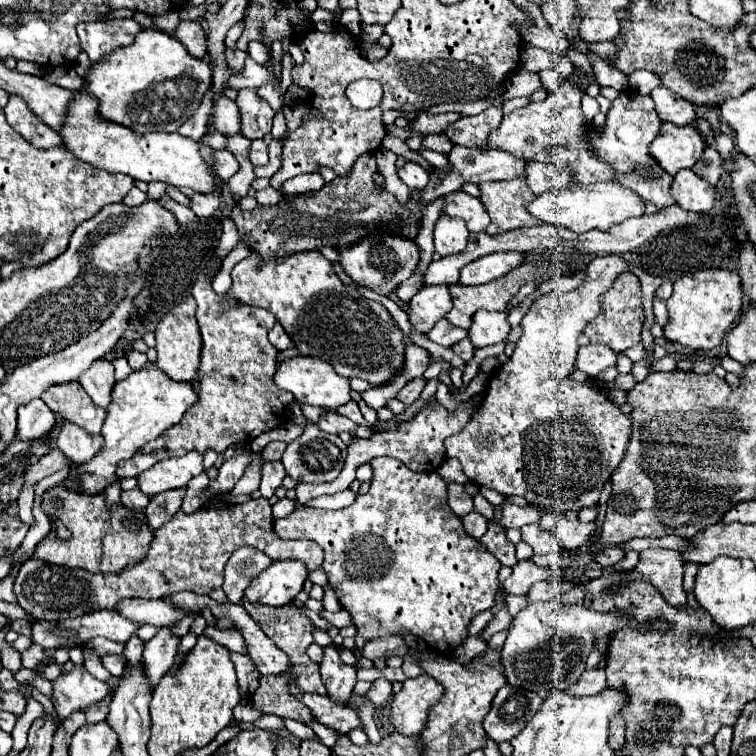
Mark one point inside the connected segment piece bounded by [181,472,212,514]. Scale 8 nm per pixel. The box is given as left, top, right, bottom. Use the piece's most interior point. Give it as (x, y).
(196, 495)

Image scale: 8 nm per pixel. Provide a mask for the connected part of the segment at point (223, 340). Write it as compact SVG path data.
M231 215L223 219L223 235L219 239L213 257L205 263L203 271L193 285L193 297L199 305L197 321L201 327L203 337L203 365L198 373L198 378L193 383L193 388L199 396L199 403L195 403L183 419L167 429L163 437L149 441L131 459L125 459L117 465L117 477L137 477L145 469L153 467L155 463L171 457L183 457L187 451L215 449L225 451L229 445L253 441L257 435L275 429L281 425L281 417L285 421L285 409L291 403L291 395L283 389L277 389L273 383L275 373L275 357L277 349L269 343L267 331L275 325L275 315L265 309L251 309L251 307L233 307L225 311L221 307L223 297L211 289L211 267L219 267L231 247L239 241L239 233L235 229L235 221Z

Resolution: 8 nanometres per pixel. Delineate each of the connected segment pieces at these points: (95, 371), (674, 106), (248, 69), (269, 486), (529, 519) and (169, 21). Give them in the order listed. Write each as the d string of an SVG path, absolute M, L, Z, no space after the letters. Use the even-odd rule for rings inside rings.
M107 359L95 361L83 377L79 377L79 383L87 391L87 395L93 399L95 405L107 409L111 405L111 391L115 385L115 369Z
M655 87L651 91L651 99L655 101L655 111L659 113L661 121L669 121L673 125L691 125L697 121L697 107L685 101L683 97L671 93L669 89Z
M247 57L245 61L245 69L241 75L232 75L231 79L227 82L227 89L237 87L238 89L247 87L260 87L265 83L275 82L270 72L263 65L259 65Z
M267 461L267 463L263 463L263 467L261 467L261 487L259 487L259 493L263 495L263 497L273 497L273 493L275 493L275 489L281 485L281 481L283 481L283 477L285 477L285 469L283 469L283 463L281 461Z
M503 501L501 505L501 519L499 519L499 525L503 525L505 529L509 527L523 527L527 523L535 523L539 521L539 513L533 505L527 505L527 507L517 507L509 501Z
M169 11L165 15L155 15L153 23L155 23L153 27L159 27L167 33L173 33L173 29L179 25L179 15L177 15L177 11Z

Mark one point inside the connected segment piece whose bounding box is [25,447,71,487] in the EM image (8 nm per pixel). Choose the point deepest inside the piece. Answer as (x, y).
(56, 460)

